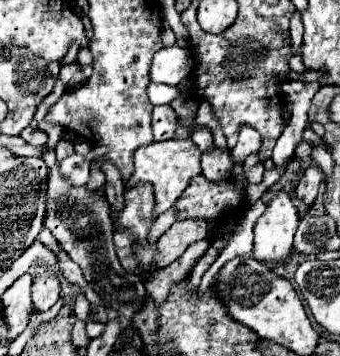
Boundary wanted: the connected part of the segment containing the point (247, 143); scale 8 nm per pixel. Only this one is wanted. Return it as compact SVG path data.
M242 127L238 135L238 145L232 149L232 159L240 163L254 151L260 151L260 147L262 147L262 137L258 137L258 131L254 131L252 127Z

